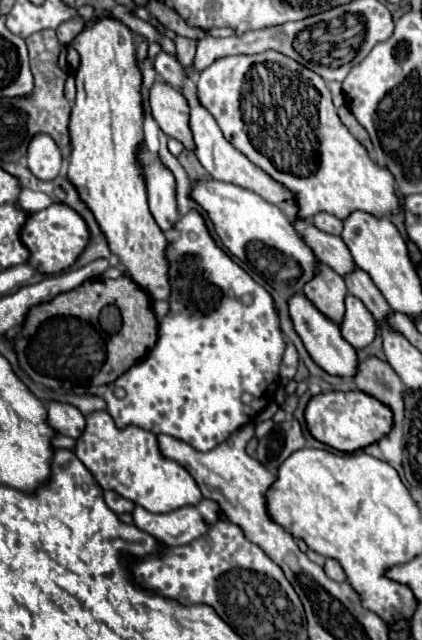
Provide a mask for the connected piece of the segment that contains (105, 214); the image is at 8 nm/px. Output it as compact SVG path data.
M98 17L92 19L86 29L72 41L74 49L80 53L82 63L76 71L76 101L70 113L68 133L70 133L70 167L68 167L68 181L76 187L80 199L92 211L96 223L100 225L102 235L108 241L108 249L112 255L118 255L118 261L126 267L126 275L150 295L150 299L168 299L170 283L168 283L168 261L164 257L166 237L152 219L146 201L146 185L142 177L142 169L136 161L136 153L140 143L144 141L142 123L142 73L138 69L134 57L134 37L132 31L120 23L118 19Z

